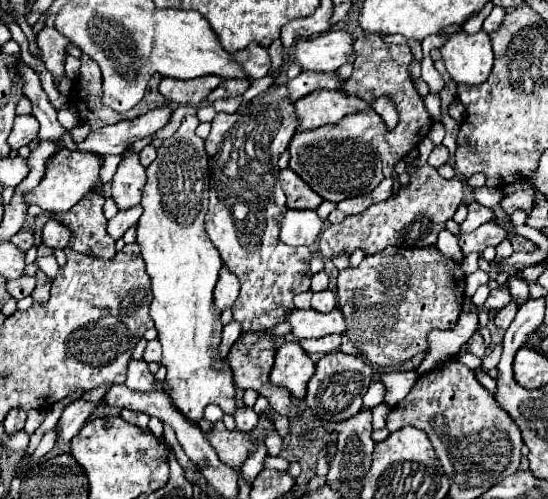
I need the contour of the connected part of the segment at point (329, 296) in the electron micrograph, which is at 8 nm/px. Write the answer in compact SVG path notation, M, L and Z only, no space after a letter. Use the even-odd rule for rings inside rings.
M325 289L325 291L319 291L319 293L313 293L313 299L311 299L311 309L319 311L319 313L329 313L337 307L337 299L335 299L335 293L331 289Z

